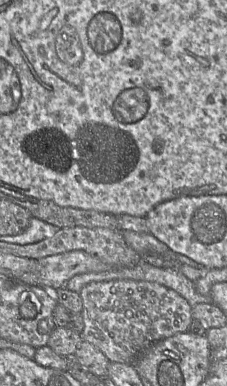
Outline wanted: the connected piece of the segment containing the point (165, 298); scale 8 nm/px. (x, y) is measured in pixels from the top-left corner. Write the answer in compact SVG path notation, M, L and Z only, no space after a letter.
M119 279L87 284L80 291L83 301L84 330L82 339L97 347L110 362L132 364L152 344L177 333L188 331L192 306L176 291L157 282Z

